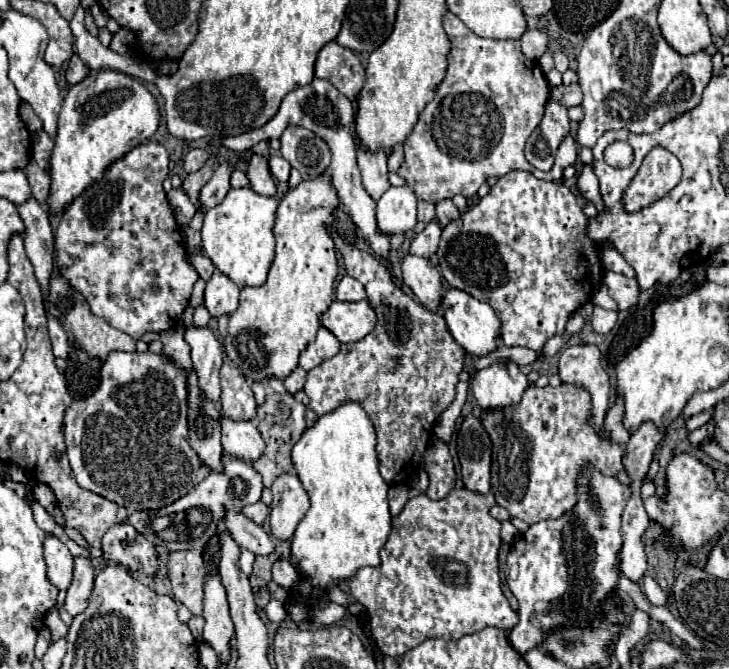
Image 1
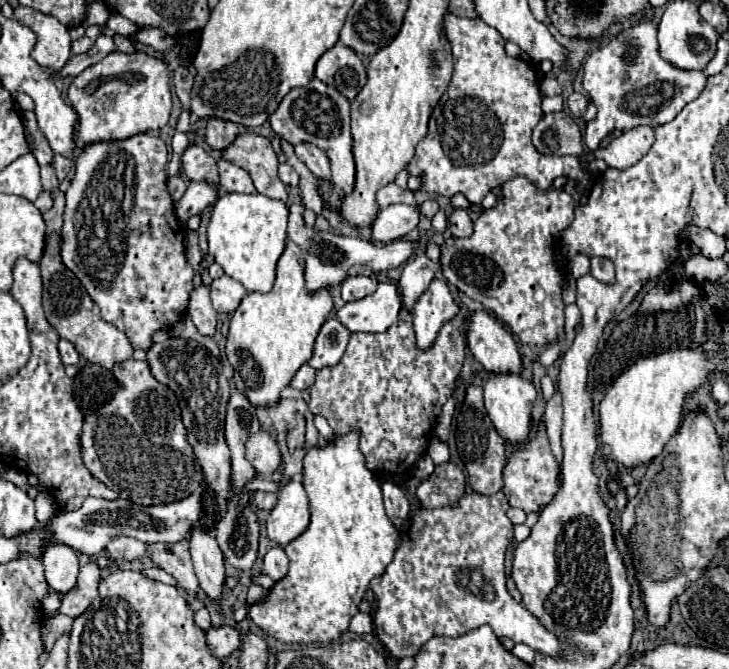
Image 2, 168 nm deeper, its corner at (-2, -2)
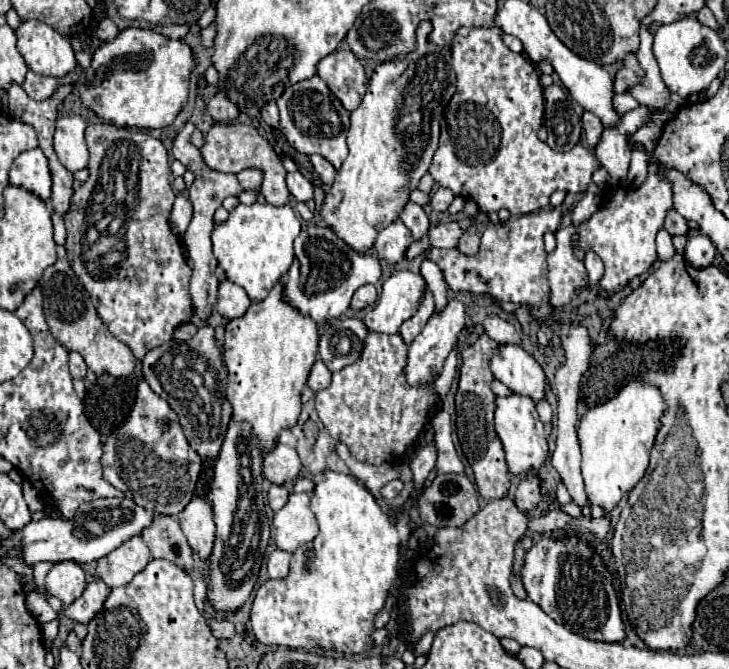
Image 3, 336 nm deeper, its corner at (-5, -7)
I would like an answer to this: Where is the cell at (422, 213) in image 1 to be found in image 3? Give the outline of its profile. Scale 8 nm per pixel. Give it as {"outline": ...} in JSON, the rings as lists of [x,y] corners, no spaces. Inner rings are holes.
{"outline":[[[439,188],[431,198],[431,206],[435,212],[445,212],[449,208],[449,204],[453,202],[453,198],[455,198],[455,194],[449,188]]]}

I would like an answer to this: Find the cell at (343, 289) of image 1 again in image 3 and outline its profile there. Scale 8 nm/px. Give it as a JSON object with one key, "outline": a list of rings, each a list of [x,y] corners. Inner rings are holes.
{"outline":[[[365,284],[353,294],[351,308],[353,310],[367,310],[367,308],[375,306],[375,302],[377,302],[377,288],[373,284]]]}

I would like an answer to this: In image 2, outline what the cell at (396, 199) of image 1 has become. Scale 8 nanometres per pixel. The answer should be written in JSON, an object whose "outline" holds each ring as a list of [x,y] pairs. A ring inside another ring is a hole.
{"outline":[[[396,203],[396,205],[382,207],[378,211],[376,221],[372,223],[372,239],[380,243],[402,239],[406,233],[416,229],[418,221],[420,221],[418,205]]]}

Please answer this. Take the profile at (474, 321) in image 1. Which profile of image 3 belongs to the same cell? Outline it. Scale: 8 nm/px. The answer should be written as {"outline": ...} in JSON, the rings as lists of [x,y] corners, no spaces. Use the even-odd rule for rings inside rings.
{"outline":[[[505,344],[505,348],[497,350],[491,358],[491,372],[515,394],[529,396],[533,402],[545,398],[545,372],[539,362],[521,346]]]}

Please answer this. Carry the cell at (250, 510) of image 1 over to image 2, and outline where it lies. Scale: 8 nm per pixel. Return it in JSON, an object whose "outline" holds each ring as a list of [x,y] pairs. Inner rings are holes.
{"outline":[[[256,493],[254,495],[254,505],[256,505],[256,509],[270,511],[276,505],[276,493]]]}

